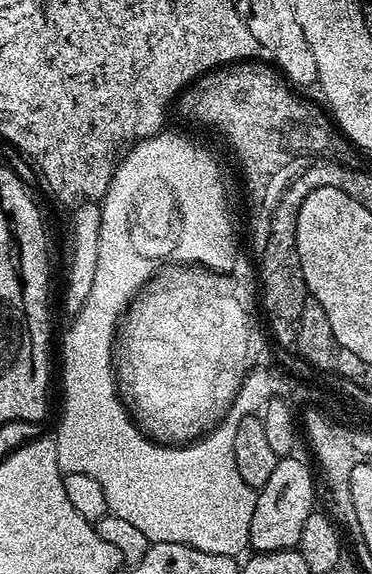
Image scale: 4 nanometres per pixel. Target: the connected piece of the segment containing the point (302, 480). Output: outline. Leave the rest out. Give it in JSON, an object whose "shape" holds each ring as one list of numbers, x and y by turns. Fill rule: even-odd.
{"shape":[[299,457,279,458,272,477,257,488,252,513,252,529,249,546,255,552,288,551,297,548,304,521,316,510,314,503,314,475,310,467]]}

